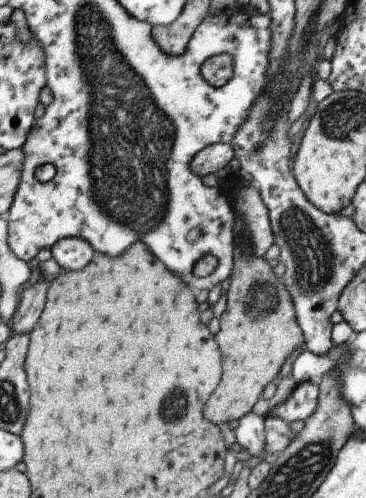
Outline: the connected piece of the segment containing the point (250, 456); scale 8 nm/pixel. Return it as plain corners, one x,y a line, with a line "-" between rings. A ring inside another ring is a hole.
246,413
239,418
238,426
234,431
236,444
240,446
242,456
250,461
258,461
259,454
264,448
263,416

